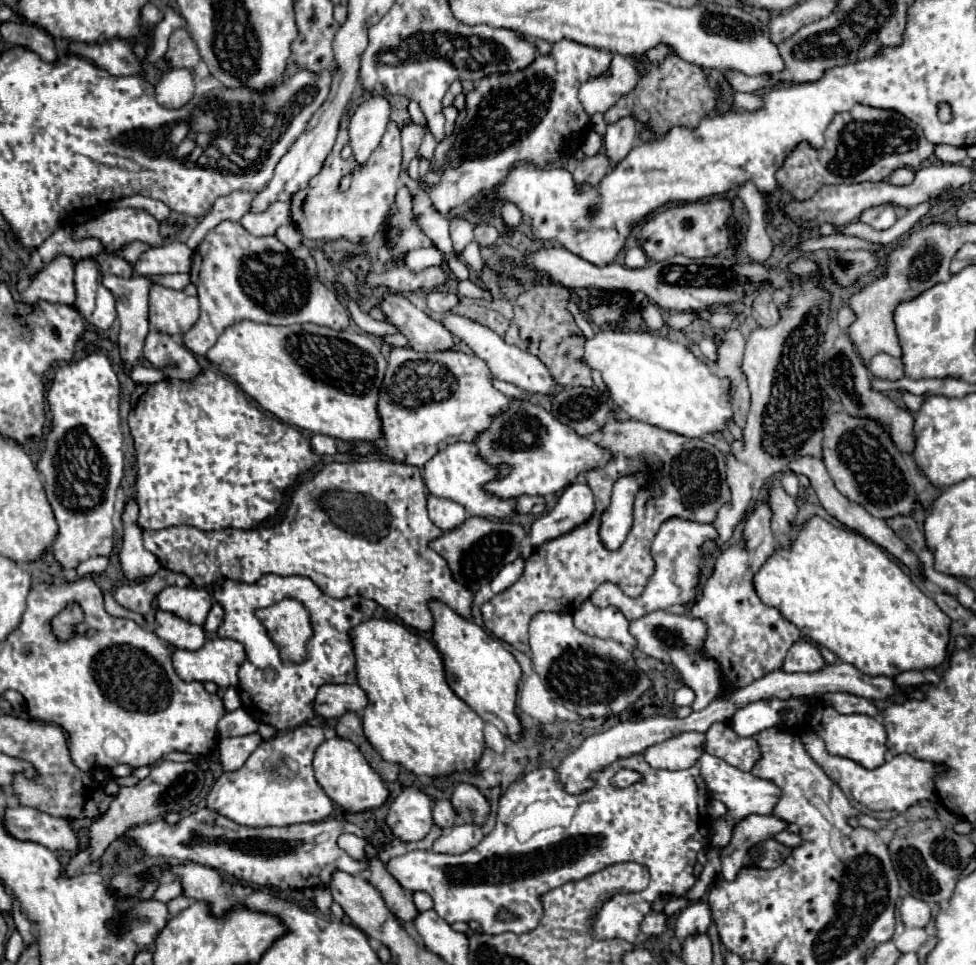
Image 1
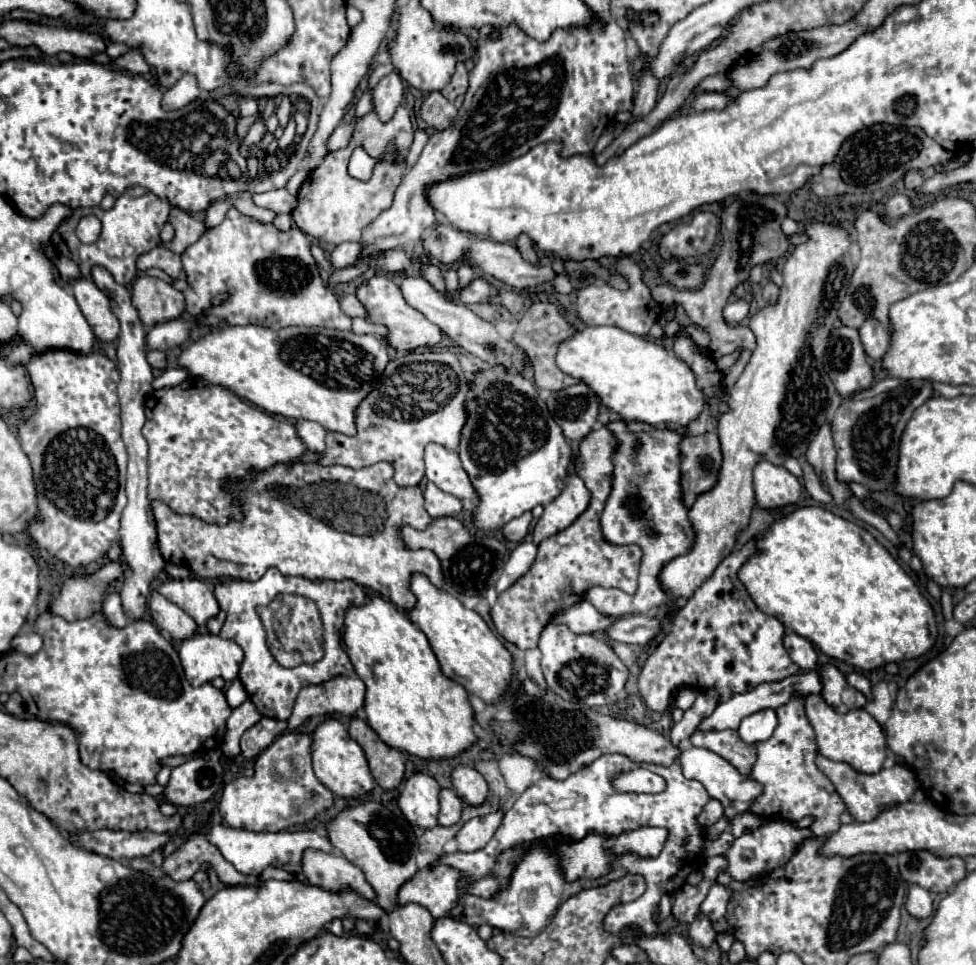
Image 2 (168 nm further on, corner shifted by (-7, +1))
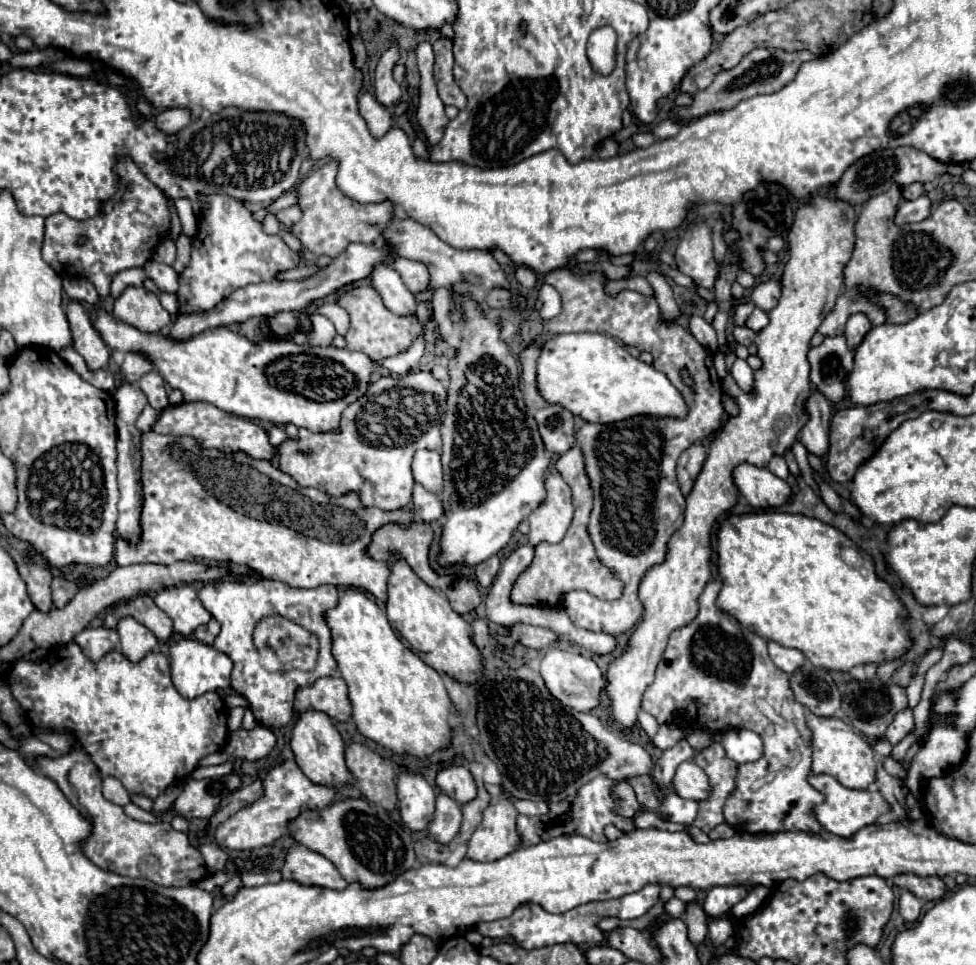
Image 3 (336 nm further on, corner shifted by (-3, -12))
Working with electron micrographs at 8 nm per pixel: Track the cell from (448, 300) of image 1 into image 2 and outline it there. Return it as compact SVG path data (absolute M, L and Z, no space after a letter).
M473 279L467 287L463 287L459 291L459 301L469 305L469 303L479 303L479 301L487 301L487 297L493 293L493 287L483 281L483 279Z

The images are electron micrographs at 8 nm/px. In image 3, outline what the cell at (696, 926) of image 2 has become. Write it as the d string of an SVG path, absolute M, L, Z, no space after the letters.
M693 900L693 902L687 904L687 912L683 916L683 922L689 928L689 940L693 944L699 944L699 942L705 940L705 936L707 936L707 916L703 912L701 902Z

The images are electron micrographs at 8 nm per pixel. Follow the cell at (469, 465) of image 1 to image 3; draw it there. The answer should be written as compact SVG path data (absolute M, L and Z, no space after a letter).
M417 450L413 456L413 478L429 492L441 494L441 460L435 450Z

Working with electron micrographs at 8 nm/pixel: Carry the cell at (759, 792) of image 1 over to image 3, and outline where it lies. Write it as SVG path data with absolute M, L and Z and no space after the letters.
M691 760L679 764L675 772L675 792L681 798L691 798L691 800L701 800L709 796L709 782L705 778L705 772Z

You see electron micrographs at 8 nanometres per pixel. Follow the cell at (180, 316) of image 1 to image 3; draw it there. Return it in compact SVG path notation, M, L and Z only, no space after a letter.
M127 286L115 300L113 316L145 332L163 332L171 324L171 316L161 306L159 298L153 292L135 286Z

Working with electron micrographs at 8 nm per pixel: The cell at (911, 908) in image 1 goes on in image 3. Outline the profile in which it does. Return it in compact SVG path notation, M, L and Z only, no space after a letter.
M903 890L901 898L899 898L899 914L907 920L907 922L915 922L921 914L923 908L923 900L917 898L913 892Z

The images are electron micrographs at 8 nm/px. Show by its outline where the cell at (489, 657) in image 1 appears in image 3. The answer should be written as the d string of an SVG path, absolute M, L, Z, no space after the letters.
M397 558L395 562L389 564L389 580L387 580L387 602L385 602L385 610L387 610L387 618L393 630L399 632L399 636L409 644L409 648L431 668L445 672L447 676L459 680L459 682L475 682L481 676L481 668L483 668L483 658L477 650L477 646L471 642L471 626L451 608L449 600L441 594L437 594L431 586L427 586L413 570L411 566L403 560Z

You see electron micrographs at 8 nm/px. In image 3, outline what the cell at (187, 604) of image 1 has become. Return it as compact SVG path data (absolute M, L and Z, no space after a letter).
M189 584L163 588L155 596L155 604L173 620L173 630L181 636L191 636L193 630L211 620L211 614L197 598L197 590Z

